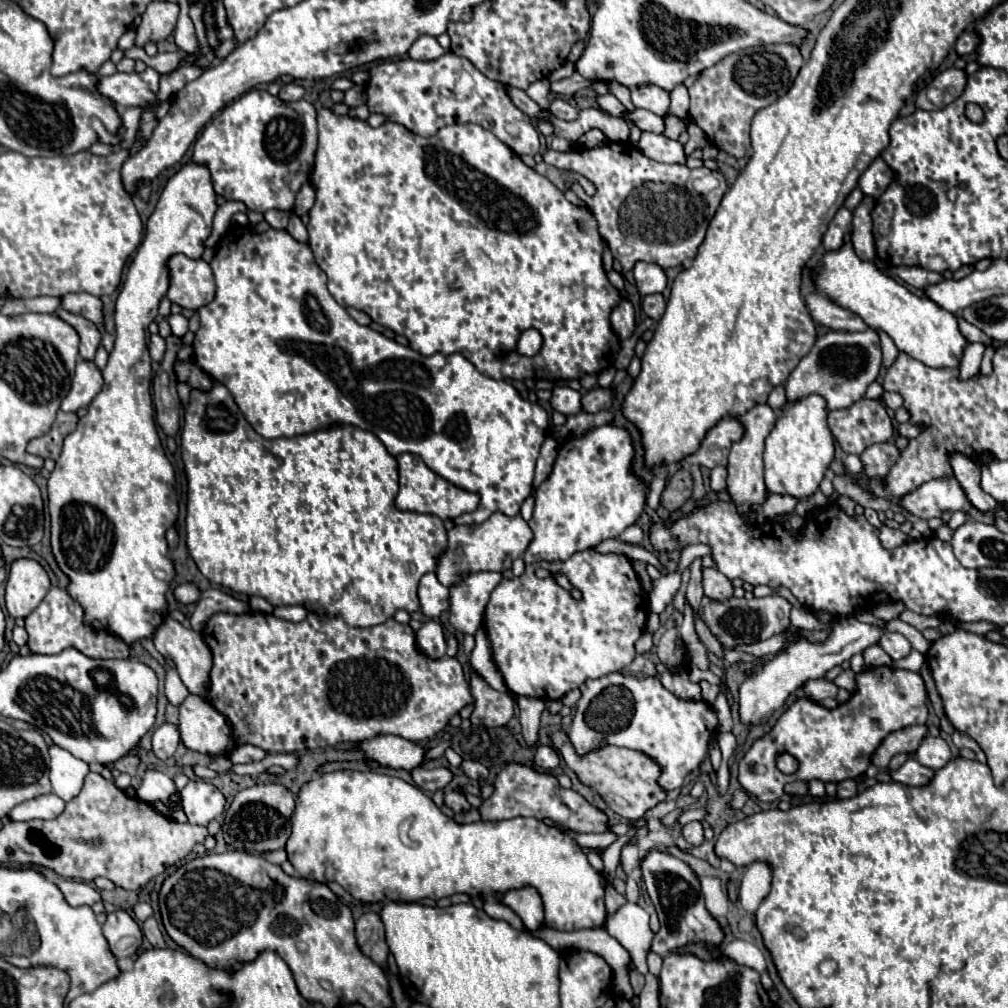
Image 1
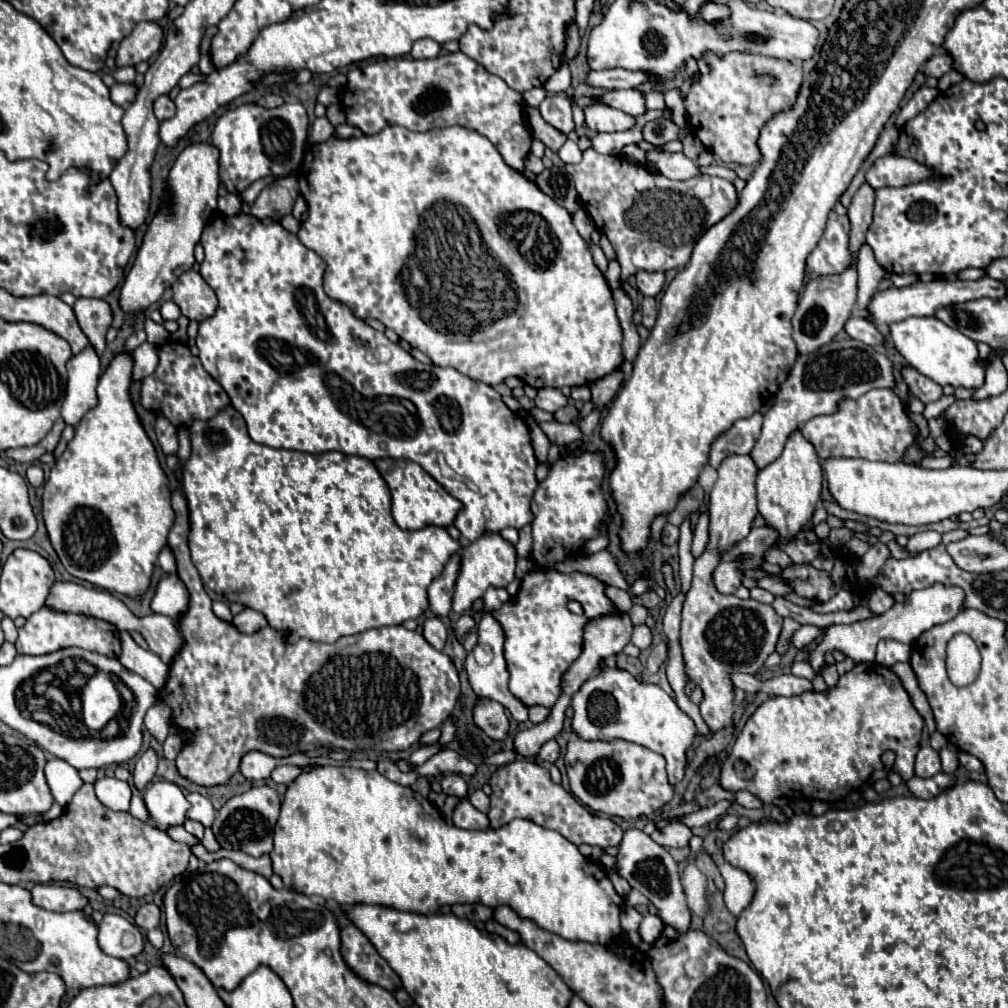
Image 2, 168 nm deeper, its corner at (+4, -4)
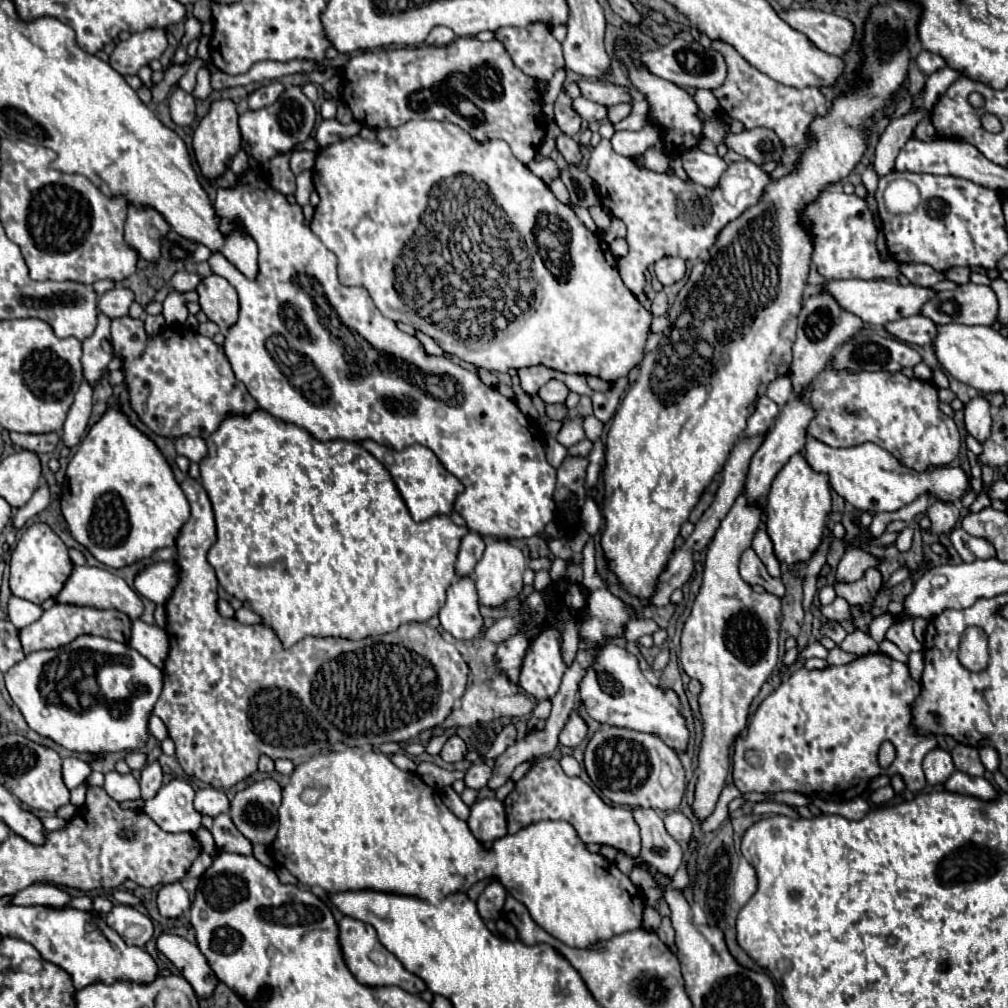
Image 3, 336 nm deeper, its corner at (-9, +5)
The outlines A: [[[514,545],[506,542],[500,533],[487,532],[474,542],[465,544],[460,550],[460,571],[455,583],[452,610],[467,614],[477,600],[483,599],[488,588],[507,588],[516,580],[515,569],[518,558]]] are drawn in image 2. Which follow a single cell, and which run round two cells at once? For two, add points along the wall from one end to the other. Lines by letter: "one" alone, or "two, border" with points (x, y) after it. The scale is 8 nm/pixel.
A: one

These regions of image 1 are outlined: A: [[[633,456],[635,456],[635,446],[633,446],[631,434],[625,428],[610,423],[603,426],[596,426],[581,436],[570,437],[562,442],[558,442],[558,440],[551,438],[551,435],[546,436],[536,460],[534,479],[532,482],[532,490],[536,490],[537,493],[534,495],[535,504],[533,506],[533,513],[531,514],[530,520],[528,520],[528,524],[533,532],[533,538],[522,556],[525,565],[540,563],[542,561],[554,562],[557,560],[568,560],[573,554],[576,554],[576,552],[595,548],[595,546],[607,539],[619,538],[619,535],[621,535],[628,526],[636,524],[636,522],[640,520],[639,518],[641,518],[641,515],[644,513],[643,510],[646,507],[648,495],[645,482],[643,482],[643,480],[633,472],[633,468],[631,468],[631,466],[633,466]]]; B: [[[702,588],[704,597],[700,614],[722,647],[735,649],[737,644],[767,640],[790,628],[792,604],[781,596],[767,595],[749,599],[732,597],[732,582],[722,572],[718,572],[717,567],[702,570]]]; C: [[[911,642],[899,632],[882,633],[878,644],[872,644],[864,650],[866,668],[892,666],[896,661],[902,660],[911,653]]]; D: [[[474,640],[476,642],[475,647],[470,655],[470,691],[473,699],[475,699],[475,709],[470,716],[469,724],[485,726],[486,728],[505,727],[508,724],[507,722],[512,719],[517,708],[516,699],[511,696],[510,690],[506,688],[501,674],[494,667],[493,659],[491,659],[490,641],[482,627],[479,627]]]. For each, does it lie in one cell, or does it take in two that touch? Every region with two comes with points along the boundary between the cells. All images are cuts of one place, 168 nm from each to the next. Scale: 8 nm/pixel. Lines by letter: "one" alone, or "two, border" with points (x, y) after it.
A: two, border (559, 442), (556, 458), (553, 461), (550, 472), (537, 487), (537, 490)
B: two, border (704, 597), (718, 600), (726, 600), (731, 597)
C: two, border (878, 642), (886, 652), (895, 661)
D: two, border (471, 667), (492, 687), (509, 693)

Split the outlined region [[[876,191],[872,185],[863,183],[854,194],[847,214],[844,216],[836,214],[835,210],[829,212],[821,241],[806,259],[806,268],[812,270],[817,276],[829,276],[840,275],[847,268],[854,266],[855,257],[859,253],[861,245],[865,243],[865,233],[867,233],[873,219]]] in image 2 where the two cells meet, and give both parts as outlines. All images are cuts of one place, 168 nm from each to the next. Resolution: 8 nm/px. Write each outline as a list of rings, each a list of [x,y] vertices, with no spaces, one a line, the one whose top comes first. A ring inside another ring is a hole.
[[[863,183],[854,194],[851,205],[848,206],[847,215],[851,226],[849,244],[854,257],[859,253],[861,245],[865,243],[865,233],[873,219],[876,191],[872,185]]]
[[[829,212],[820,243],[806,259],[806,268],[817,276],[840,275],[854,266],[855,257],[850,250],[848,215]]]

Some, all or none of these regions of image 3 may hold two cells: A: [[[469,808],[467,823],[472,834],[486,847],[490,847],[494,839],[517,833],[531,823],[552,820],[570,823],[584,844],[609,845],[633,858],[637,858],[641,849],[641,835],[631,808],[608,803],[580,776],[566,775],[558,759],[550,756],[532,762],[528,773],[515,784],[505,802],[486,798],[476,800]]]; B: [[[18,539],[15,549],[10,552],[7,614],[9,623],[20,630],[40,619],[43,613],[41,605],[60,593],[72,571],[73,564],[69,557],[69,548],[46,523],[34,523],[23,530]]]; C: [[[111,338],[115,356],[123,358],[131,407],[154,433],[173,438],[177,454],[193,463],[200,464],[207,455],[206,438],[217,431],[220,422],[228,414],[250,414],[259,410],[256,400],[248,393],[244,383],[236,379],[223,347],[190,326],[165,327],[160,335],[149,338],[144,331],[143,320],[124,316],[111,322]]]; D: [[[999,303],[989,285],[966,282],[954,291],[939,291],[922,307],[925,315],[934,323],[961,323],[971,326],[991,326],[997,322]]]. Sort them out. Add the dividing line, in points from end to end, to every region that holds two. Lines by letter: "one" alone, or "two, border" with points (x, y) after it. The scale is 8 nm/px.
A: two, border (503, 802), (505, 817), (507, 832)
B: two, border (9, 595), (25, 598), (40, 606)
C: two, border (173, 438), (181, 434), (190, 434), (201, 437), (204, 440)
D: one

